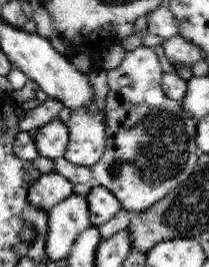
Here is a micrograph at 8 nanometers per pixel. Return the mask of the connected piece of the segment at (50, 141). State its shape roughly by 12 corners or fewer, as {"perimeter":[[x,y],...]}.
{"perimeter":[[56,118],[37,128],[33,142],[39,156],[63,156],[67,125]]}

